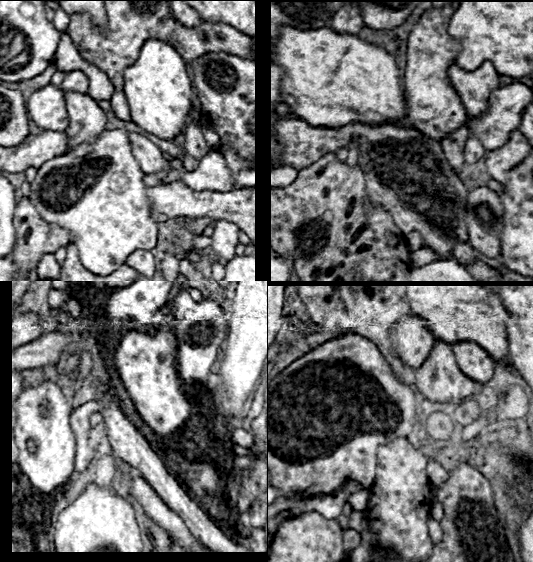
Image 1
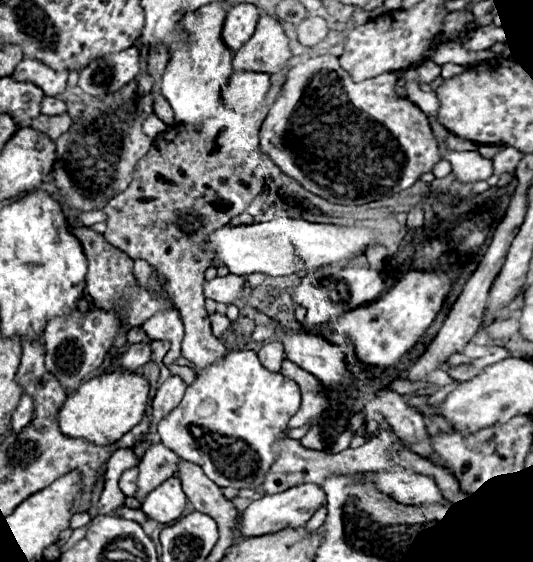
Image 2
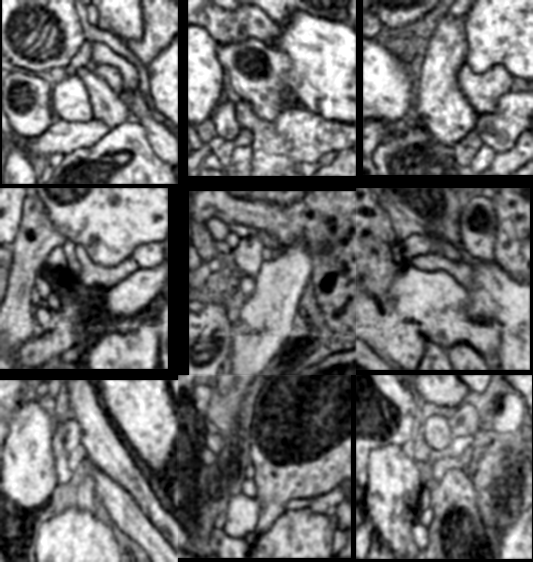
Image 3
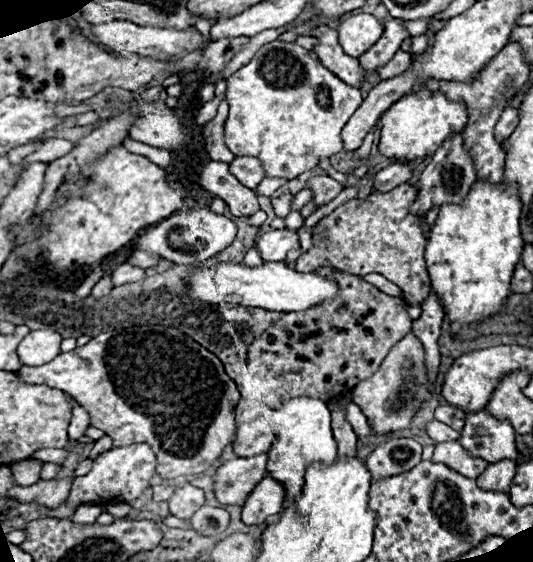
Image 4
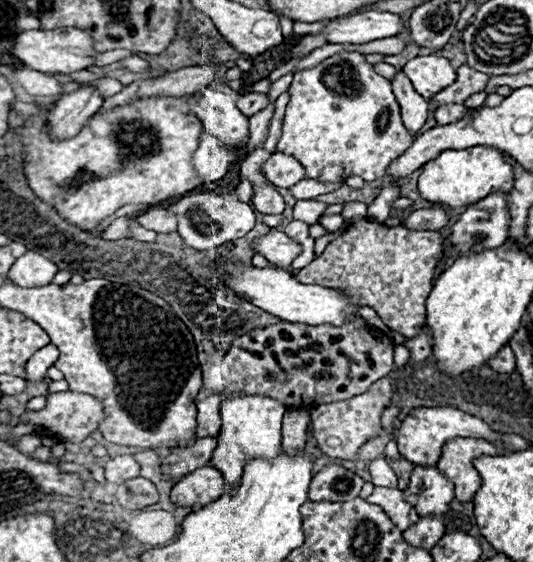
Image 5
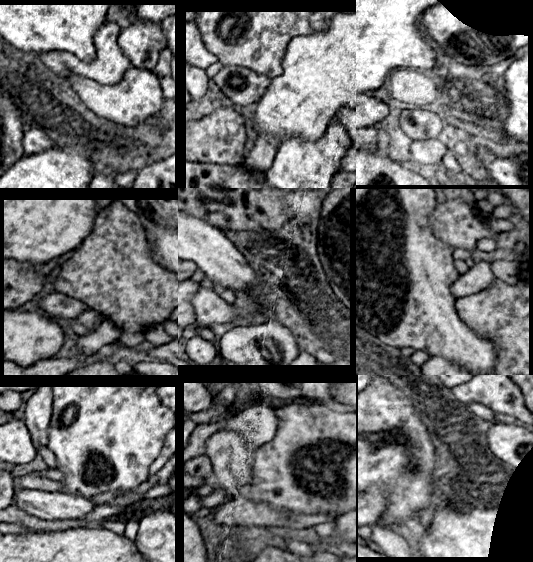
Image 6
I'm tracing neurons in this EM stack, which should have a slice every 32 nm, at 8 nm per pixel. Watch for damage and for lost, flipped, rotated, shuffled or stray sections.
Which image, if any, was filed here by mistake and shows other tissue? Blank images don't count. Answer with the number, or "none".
none

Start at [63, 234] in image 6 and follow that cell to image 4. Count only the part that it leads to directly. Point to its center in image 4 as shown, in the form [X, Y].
[470, 257]

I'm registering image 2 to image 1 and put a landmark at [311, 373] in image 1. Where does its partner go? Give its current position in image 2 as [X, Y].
[313, 171]

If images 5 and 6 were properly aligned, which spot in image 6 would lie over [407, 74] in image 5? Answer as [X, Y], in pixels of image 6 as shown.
[31, 450]

